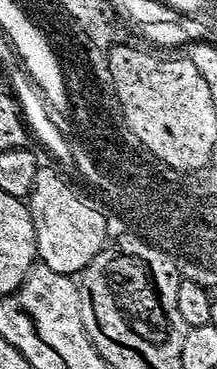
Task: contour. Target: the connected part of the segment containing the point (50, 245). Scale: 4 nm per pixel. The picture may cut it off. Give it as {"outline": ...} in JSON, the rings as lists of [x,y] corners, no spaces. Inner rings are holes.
{"outline":[[[41,166],[34,186],[26,197],[28,213],[34,222],[36,254],[39,263],[58,270],[58,274],[75,277],[103,250],[108,236],[104,216],[92,204],[87,204],[54,169]]]}

